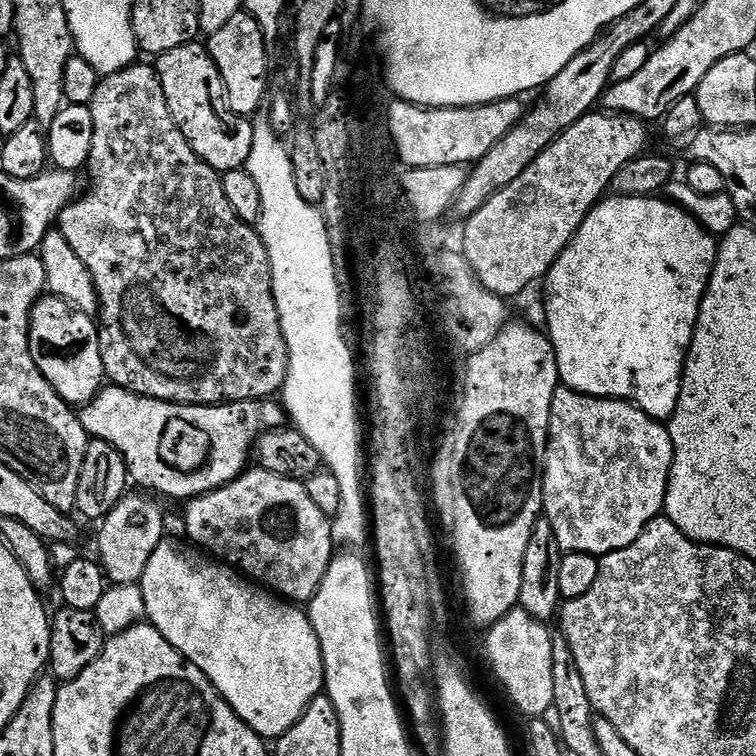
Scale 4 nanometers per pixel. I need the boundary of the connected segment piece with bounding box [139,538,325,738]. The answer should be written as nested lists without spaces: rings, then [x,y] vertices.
[[[165,538],[158,546],[158,550],[154,550],[154,554],[150,554],[150,562],[146,562],[146,570],[142,574],[139,586],[142,590],[142,598],[146,598],[147,623],[157,628],[166,638],[166,642],[170,642],[170,646],[174,646],[187,660],[194,662],[194,666],[198,666],[198,670],[202,670],[202,674],[206,674],[206,678],[210,678],[210,682],[216,687],[218,694],[222,694],[224,701],[238,714],[238,718],[242,718],[242,722],[250,725],[260,736],[279,738],[283,732],[290,730],[290,726],[294,726],[294,722],[298,722],[298,718],[302,718],[302,714],[308,709],[312,699],[325,691],[322,650],[318,642],[318,634],[310,622],[307,611],[249,580],[247,576],[237,572],[228,564],[205,554],[191,543],[181,540]]]

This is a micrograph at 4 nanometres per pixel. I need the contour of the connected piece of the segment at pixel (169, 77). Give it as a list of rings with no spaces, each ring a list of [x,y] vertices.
[[[200,42],[183,44],[178,50],[155,57],[154,67],[162,82],[162,94],[166,94],[170,114],[186,142],[190,142],[194,154],[221,174],[244,168],[250,158],[250,146],[254,146],[253,121],[230,110],[222,74],[218,74],[218,66],[214,66],[214,58],[210,58],[207,47]]]

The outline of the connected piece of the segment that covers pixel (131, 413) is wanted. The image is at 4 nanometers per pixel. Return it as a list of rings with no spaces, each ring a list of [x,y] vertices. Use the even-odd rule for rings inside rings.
[[[115,386],[101,388],[89,404],[79,409],[78,415],[91,439],[110,442],[122,454],[129,481],[140,487],[137,489],[181,502],[204,496],[243,476],[256,439],[286,424],[284,405],[276,398],[230,400],[226,404],[171,404]]]

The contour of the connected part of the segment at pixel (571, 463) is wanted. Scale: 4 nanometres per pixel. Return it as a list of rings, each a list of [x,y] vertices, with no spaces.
[[[563,386],[556,389],[554,402],[550,406],[550,430],[548,431],[548,452],[544,456],[544,510],[543,519],[550,522],[554,529],[555,540],[565,552],[590,553],[599,558],[614,550],[622,550],[642,534],[642,530],[664,510],[664,499],[668,489],[670,470],[674,462],[674,446],[667,427],[661,421],[650,418],[641,408],[626,400],[604,400],[600,396],[587,396]]]

